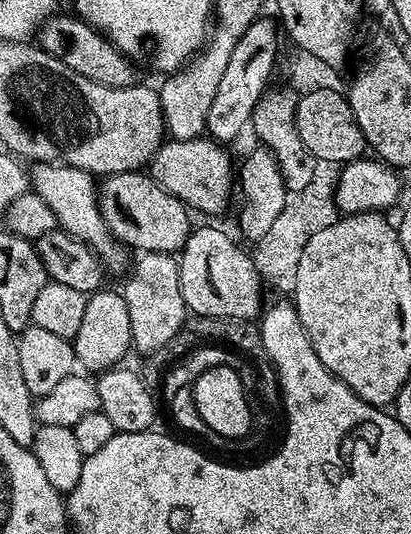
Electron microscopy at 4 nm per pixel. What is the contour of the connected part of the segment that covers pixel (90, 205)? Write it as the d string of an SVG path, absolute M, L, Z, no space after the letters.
M37 163L31 169L31 189L54 212L58 226L89 246L106 266L113 267L124 263L126 250L110 233L101 214L99 185L94 174L64 163Z

